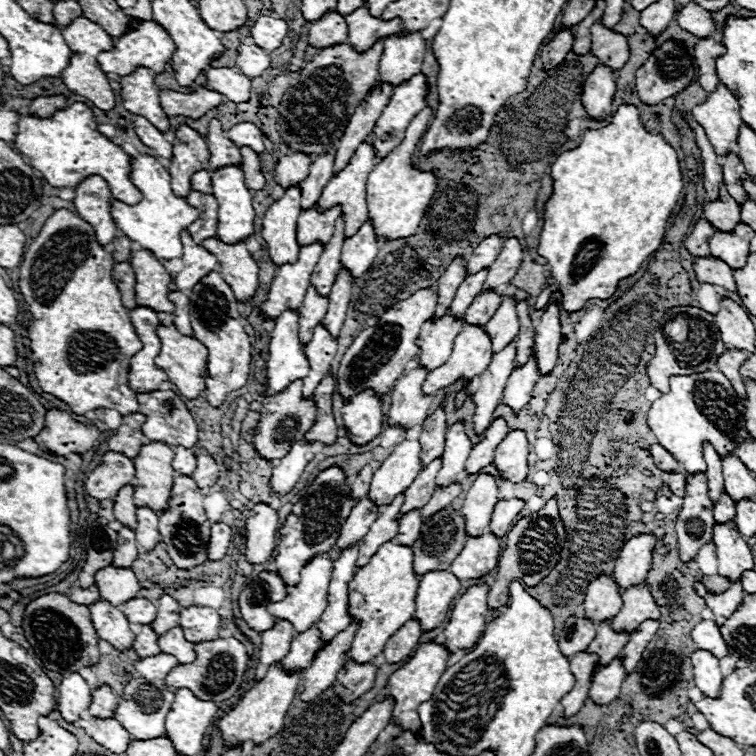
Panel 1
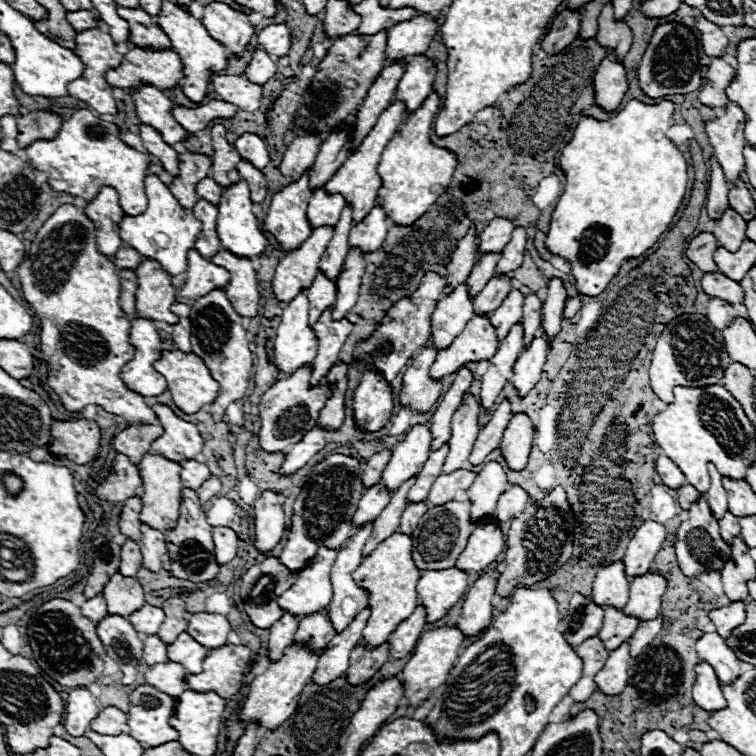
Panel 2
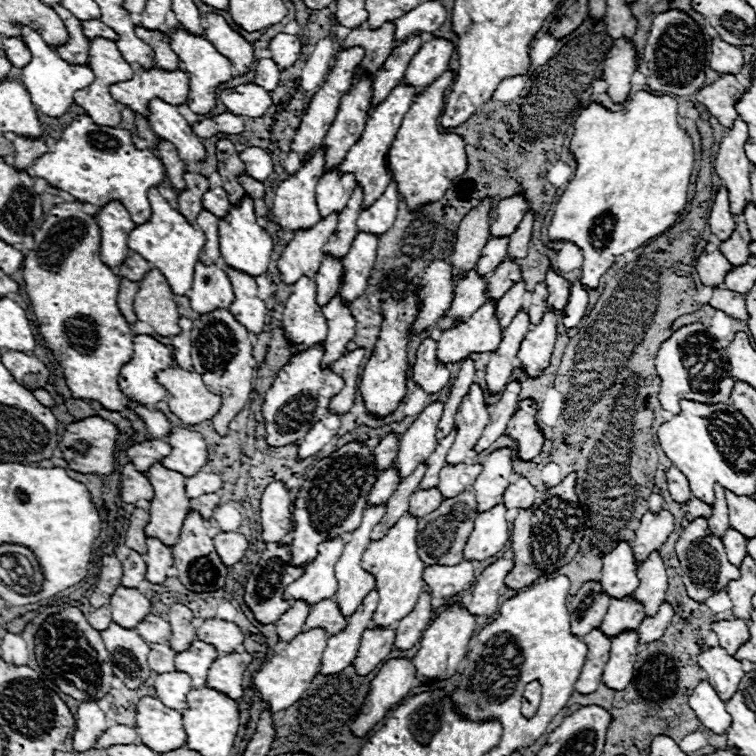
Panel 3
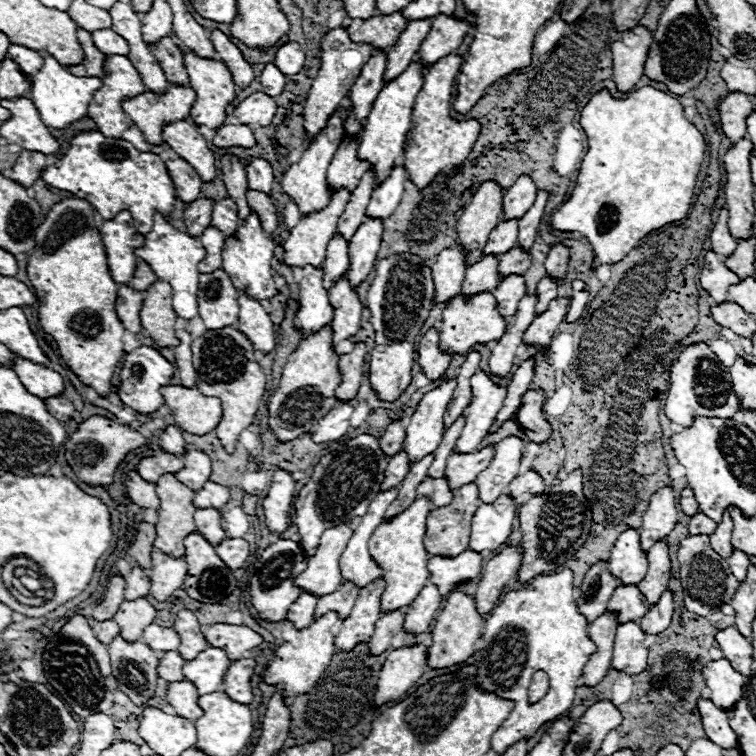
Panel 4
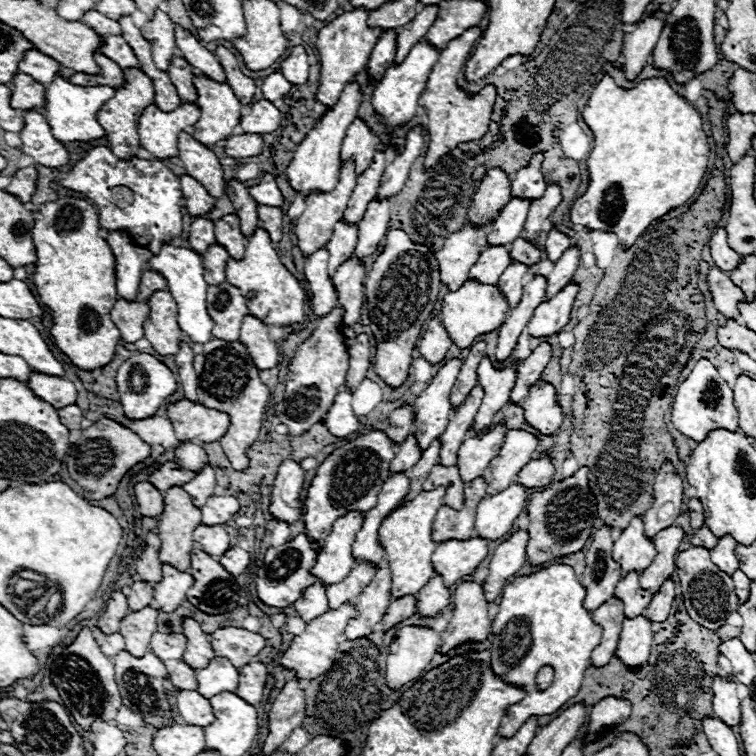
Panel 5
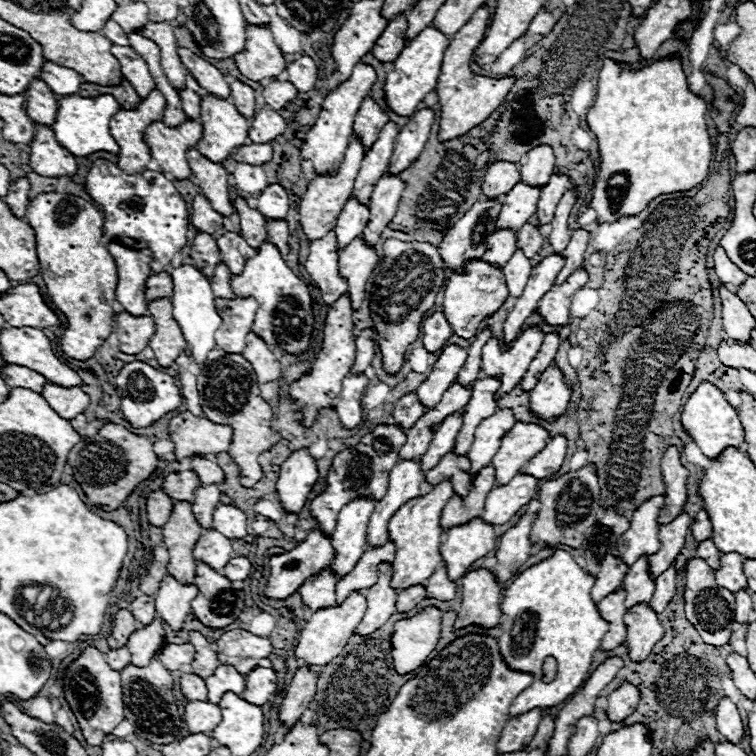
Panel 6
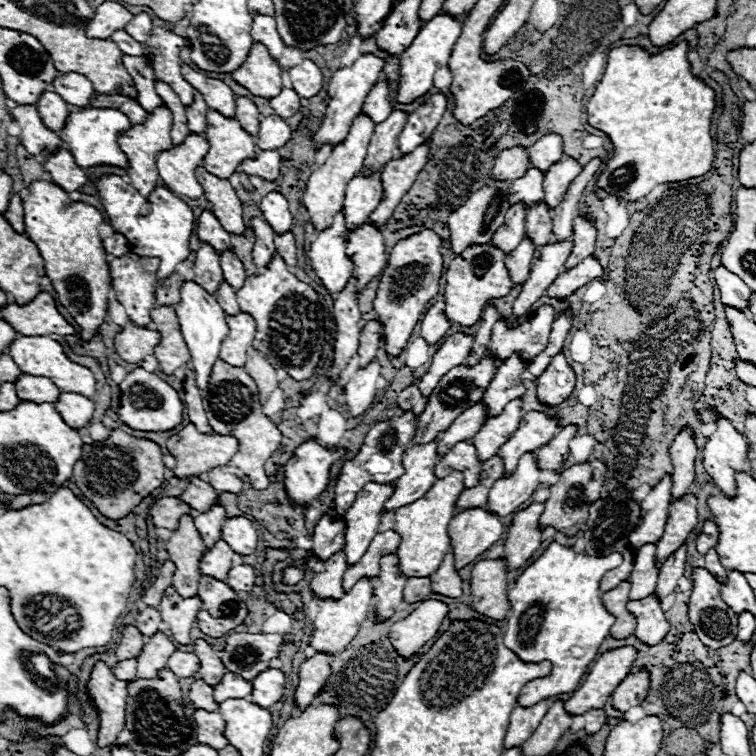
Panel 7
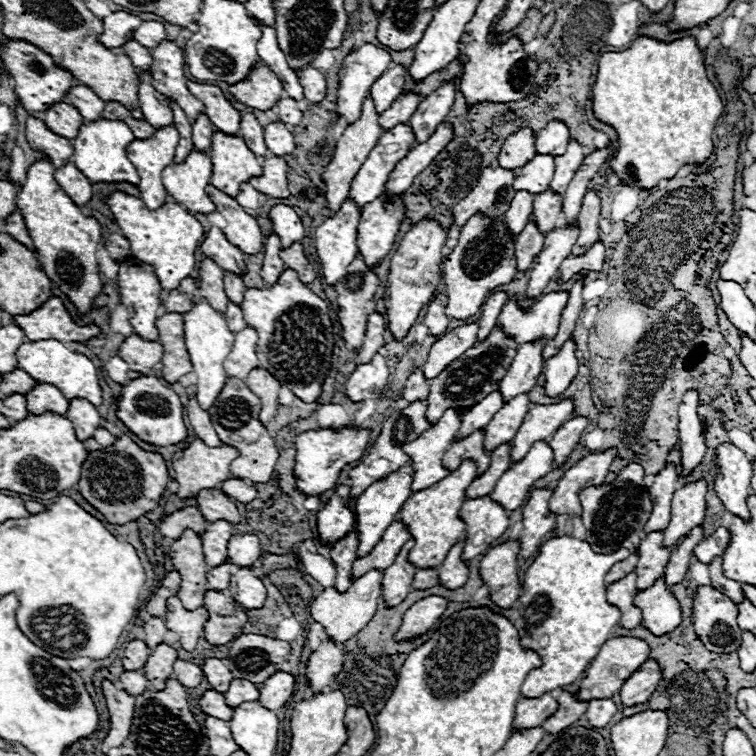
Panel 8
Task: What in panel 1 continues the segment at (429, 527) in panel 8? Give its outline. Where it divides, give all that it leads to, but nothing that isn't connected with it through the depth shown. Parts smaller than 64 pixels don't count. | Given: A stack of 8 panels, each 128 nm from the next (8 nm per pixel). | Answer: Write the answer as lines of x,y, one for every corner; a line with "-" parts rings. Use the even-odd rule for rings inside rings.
386,542
378,548
378,552
370,558
370,562
356,570
350,582
350,598
348,598
348,612
354,622
360,624
350,650
346,652
348,660
358,664
366,664
376,654
380,654
386,642
410,620
414,618
416,610
416,590
418,590
418,576
412,570
412,550
408,546

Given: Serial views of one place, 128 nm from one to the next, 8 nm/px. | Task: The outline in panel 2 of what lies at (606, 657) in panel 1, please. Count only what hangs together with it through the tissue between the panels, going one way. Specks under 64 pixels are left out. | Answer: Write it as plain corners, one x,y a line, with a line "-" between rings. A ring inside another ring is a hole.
608,606
604,610
604,624
600,630
600,638
602,644
606,644
606,650
614,650
618,648
622,642
626,642
638,628
638,620
630,618
630,616
622,616
620,610

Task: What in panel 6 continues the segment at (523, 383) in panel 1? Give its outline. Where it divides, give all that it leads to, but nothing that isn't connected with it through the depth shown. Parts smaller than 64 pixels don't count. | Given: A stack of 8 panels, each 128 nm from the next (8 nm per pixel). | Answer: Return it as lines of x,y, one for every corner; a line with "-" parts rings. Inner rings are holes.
578,268
562,286
554,286
548,294
538,302
538,314
550,326
566,326
570,320
570,302
576,292
588,282
588,274

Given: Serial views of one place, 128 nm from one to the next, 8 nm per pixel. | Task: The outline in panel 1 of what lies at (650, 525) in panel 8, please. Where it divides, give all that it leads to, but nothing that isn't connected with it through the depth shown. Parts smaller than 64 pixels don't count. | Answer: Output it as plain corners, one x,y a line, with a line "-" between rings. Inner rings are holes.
600,576
590,582
584,598
584,618
592,618
594,624
612,620
622,608
618,586
612,578

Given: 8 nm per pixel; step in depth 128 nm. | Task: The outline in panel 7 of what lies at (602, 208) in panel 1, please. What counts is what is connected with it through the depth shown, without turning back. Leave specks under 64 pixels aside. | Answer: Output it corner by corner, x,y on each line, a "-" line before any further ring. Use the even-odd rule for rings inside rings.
680,42
674,48
654,56
638,46
610,50
602,80
586,104
588,124
608,134
614,146
612,158
606,164
606,170
598,176
596,186
620,200
638,202
660,184
704,176
714,162
714,140
710,136
710,118
714,114
714,106
714,92
702,80
692,76
688,64
688,42

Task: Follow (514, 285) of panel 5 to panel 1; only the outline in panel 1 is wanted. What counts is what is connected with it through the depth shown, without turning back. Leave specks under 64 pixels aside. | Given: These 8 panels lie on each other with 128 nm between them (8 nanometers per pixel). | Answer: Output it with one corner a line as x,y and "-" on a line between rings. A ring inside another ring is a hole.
506,298
496,310
496,314
492,316
492,320
484,326
484,330
486,334
490,334
494,354
498,350
504,350
510,342
514,342
520,330
518,316
516,316
516,302
512,298

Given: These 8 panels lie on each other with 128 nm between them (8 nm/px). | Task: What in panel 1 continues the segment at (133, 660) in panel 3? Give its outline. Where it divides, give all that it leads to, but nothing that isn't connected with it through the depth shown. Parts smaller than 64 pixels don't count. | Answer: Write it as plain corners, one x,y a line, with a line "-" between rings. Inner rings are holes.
98,600
88,606
90,608
90,618
94,622
98,638
110,642
114,648
132,648
134,632
130,630
130,624
122,610
118,606
112,606
110,602

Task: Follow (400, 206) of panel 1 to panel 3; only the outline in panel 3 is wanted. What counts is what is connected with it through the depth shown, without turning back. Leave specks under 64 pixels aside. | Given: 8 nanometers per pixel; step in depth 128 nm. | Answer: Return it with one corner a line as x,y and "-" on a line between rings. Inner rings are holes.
448,70
436,78
420,96
416,96
386,154
392,180
396,182
398,194
404,198
410,212
418,210
418,206
424,206
426,202
436,202
442,198
452,180
462,176
468,164
462,136
438,132
438,118
444,110
444,92
452,78
454,74

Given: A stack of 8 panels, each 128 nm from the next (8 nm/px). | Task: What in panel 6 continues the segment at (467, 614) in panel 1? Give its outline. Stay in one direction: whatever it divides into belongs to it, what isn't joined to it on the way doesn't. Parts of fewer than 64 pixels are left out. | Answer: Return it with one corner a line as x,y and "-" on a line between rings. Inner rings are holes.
524,514
520,522
500,538
496,550
496,566
492,570
498,582
512,580
518,568
528,560
532,550
532,544
528,540
532,522
534,522
534,514

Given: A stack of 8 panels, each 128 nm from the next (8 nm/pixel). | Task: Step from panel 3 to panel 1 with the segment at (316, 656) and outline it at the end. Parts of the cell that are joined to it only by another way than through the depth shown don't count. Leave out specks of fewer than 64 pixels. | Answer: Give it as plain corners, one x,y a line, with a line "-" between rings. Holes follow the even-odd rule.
280,664
270,666
270,670
266,672
266,676
252,690
248,690
242,696
242,700
238,702
238,706
234,710
230,710
226,716
222,716
216,722
226,748
240,746
240,744
244,744
248,740
254,742
254,744
262,744
266,738
274,736
282,728
282,724
284,724
284,716
286,716
286,712
290,708
290,702
292,702
294,694
296,694
300,674
302,672
286,674
280,668

